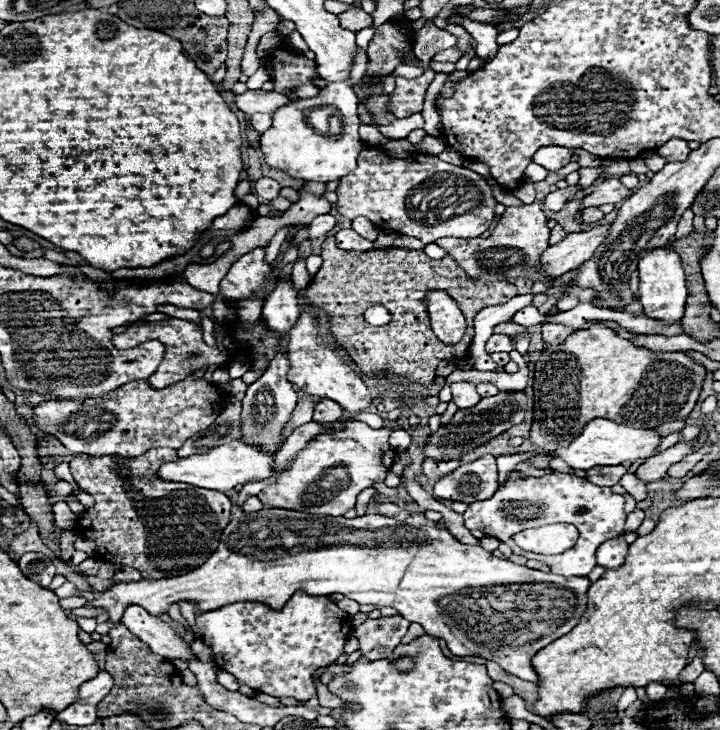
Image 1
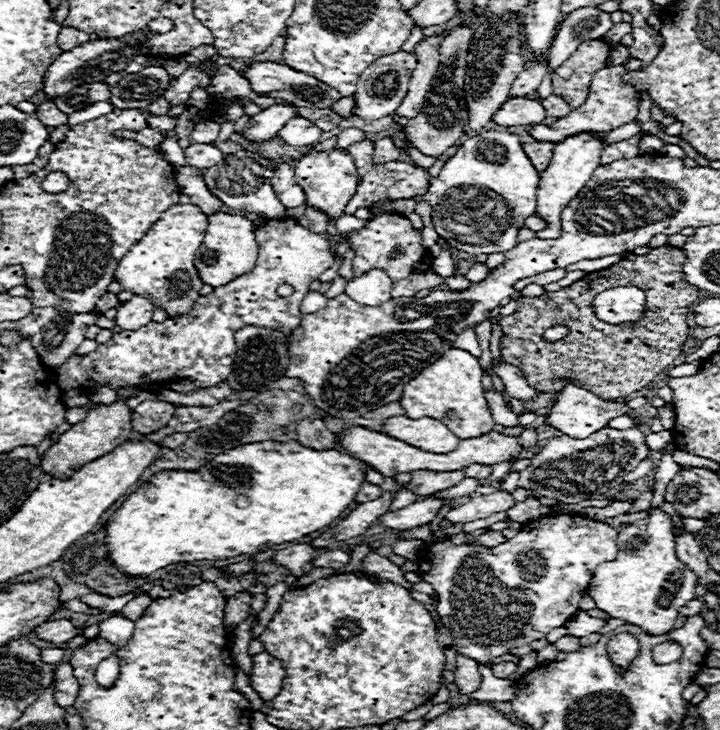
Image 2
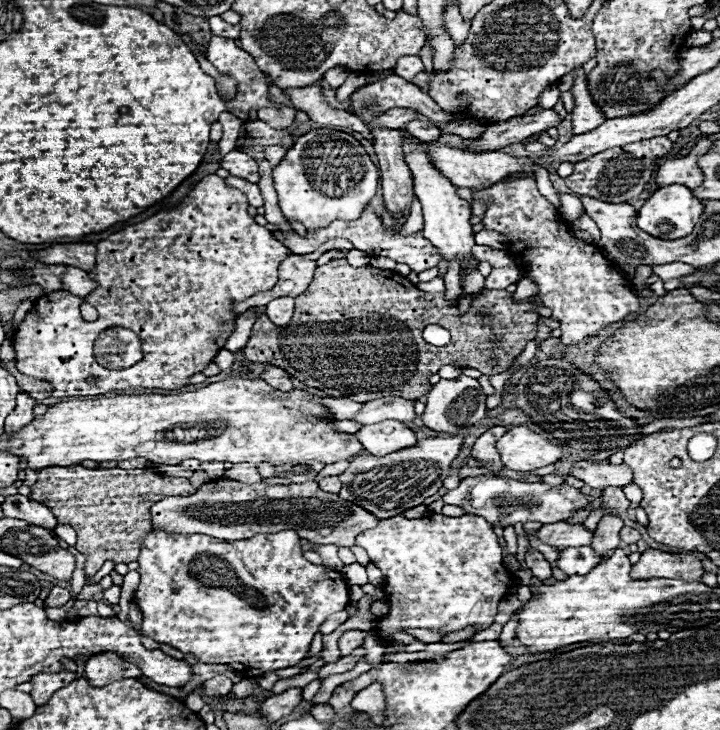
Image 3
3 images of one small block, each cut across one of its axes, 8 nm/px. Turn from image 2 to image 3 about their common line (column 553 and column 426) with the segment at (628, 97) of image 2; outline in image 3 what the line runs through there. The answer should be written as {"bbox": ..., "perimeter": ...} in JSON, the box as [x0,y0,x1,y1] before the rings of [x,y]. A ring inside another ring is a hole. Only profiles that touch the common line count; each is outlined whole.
{"bbox":[406,120,440,142],"perimeter":[[[412,120],[410,124],[406,124],[406,132],[414,138],[418,138],[420,142],[434,142],[440,138],[440,128],[436,128],[434,124],[426,124],[420,120]]]}

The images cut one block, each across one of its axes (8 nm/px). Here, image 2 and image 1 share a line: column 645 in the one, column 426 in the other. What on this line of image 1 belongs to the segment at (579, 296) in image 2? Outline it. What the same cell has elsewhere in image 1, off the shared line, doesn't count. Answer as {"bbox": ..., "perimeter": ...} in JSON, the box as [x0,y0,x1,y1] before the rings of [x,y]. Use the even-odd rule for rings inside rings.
{"bbox":[304,236,518,386],"perimeter":[[[328,236],[322,244],[320,256],[324,260],[322,268],[306,288],[304,302],[328,314],[330,336],[342,350],[348,352],[348,356],[368,378],[376,378],[376,374],[388,372],[410,378],[422,386],[430,386],[436,378],[436,368],[440,362],[458,364],[470,354],[470,344],[474,338],[474,316],[482,308],[504,304],[518,294],[516,286],[510,282],[482,284],[470,280],[450,256],[432,260],[422,250],[388,248],[372,252],[342,252],[336,246],[334,236]],[[430,290],[446,290],[462,308],[468,320],[468,332],[460,344],[442,344],[430,330],[430,318],[424,304],[424,296]],[[376,304],[388,308],[392,314],[392,320],[380,328],[370,326],[364,320],[364,312]]]}

